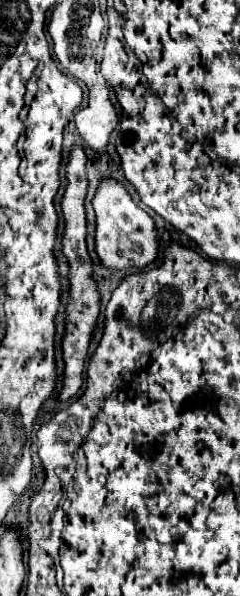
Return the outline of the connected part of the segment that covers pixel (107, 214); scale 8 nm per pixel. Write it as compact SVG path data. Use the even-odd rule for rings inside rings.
M105 177L93 197L93 209L97 215L95 225L95 253L99 261L109 269L143 269L149 263L153 263L159 255L159 233L155 227L155 221L147 211L137 207L133 199L129 197L127 189L117 183L113 177Z

